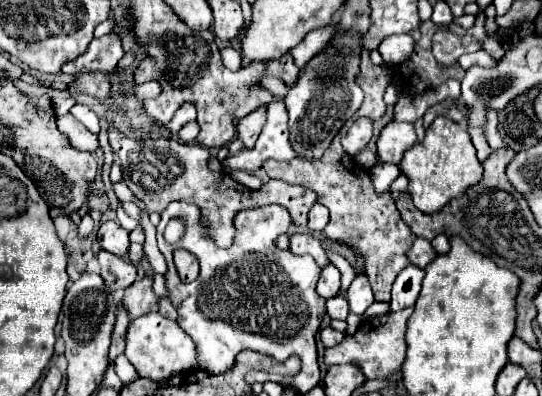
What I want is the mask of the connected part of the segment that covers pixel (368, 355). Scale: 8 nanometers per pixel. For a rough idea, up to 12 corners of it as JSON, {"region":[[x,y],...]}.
{"region":[[413,307],[365,319],[325,349],[325,365],[353,363],[367,379],[395,375]]}

